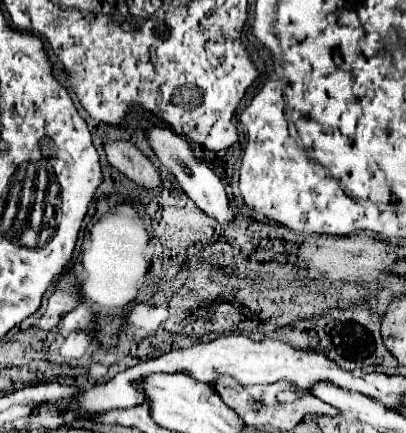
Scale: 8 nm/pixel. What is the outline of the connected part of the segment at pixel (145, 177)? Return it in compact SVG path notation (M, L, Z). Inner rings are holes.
M109 141L105 143L105 153L109 163L127 175L133 183L145 189L161 187L159 169L129 141Z

